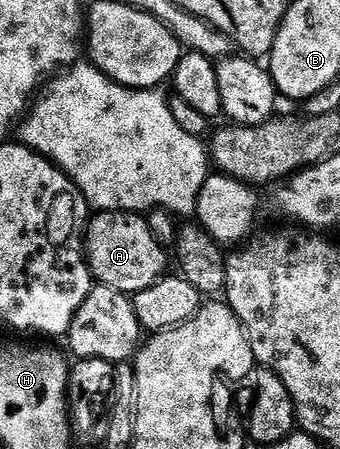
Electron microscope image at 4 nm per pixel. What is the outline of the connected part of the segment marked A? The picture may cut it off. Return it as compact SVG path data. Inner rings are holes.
M123 210L94 213L89 219L84 239L89 271L102 286L132 296L166 277L168 270L165 269L169 266L166 247L161 246L155 236L151 236L148 221L140 213Z

